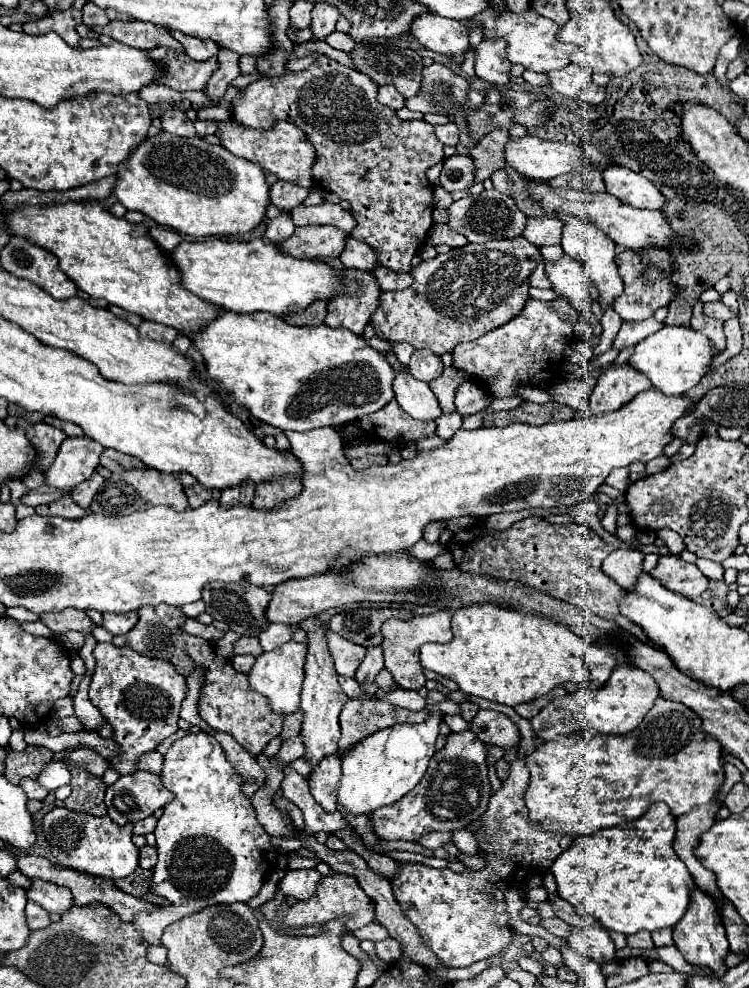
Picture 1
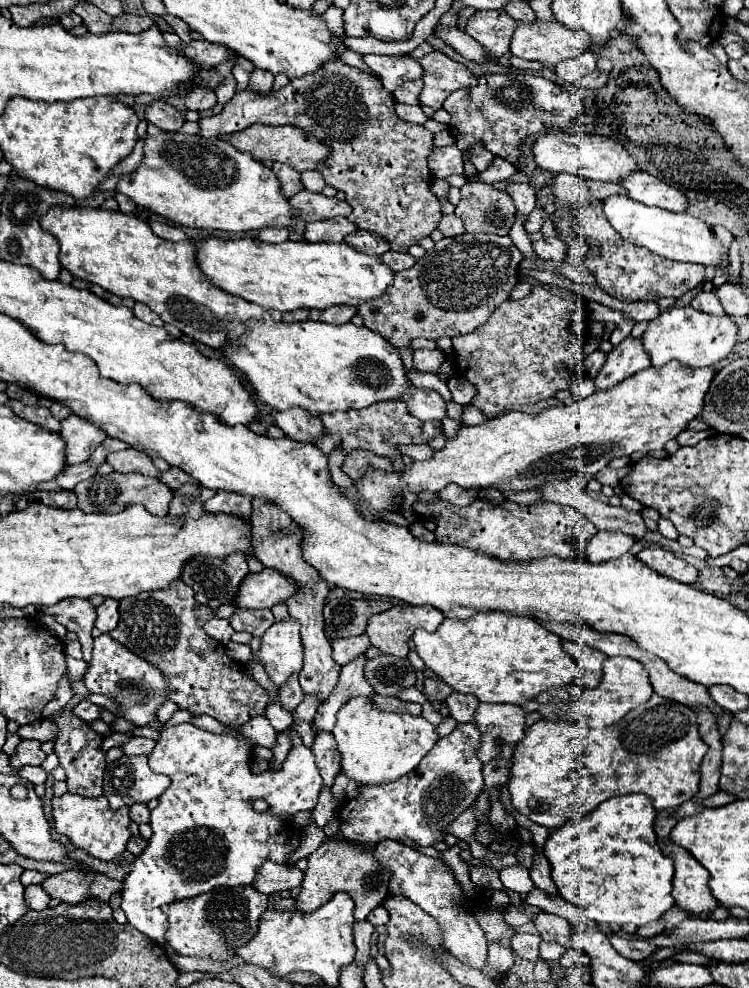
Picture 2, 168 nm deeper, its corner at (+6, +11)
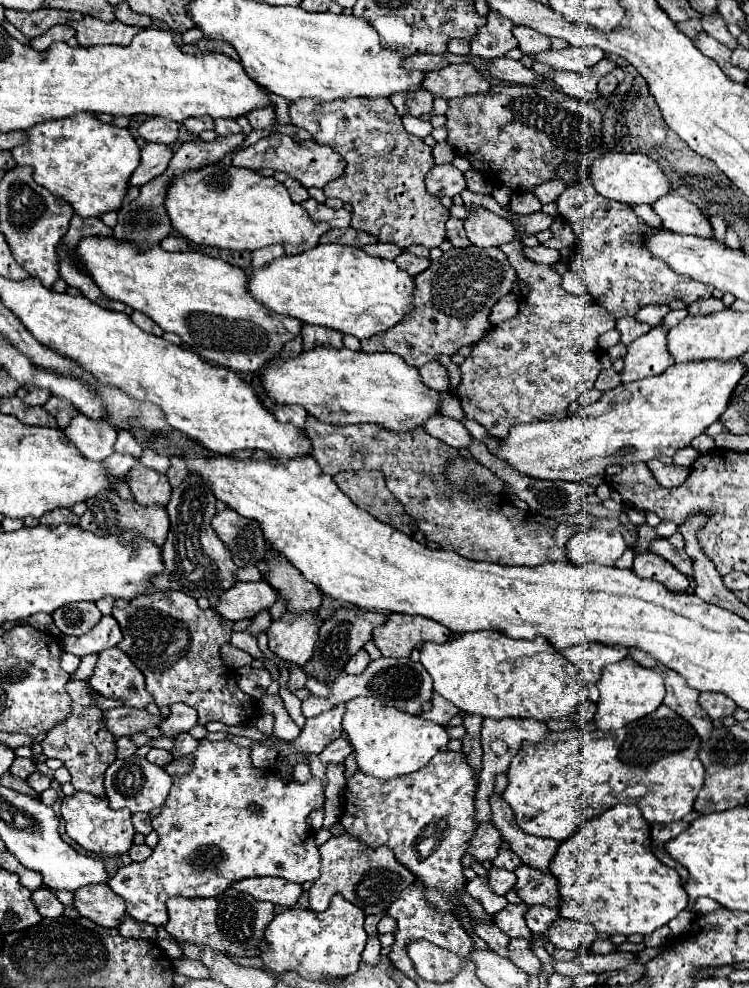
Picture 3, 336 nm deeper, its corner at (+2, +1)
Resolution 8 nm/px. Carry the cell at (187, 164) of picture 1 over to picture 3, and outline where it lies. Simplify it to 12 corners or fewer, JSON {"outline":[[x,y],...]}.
{"outline":[[205,164],[169,186],[187,240],[301,254],[329,230],[287,188]]}

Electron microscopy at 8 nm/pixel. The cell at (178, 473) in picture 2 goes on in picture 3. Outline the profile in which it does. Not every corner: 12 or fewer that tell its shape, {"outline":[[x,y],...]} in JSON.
{"outline":[[171,458],[167,470],[169,484],[177,488],[187,478],[181,458]]}

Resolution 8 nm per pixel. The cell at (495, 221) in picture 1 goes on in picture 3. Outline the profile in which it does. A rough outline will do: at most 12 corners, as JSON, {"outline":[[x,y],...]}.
{"outline":[[465,204],[465,232],[479,248],[515,238],[507,218],[477,204]]}

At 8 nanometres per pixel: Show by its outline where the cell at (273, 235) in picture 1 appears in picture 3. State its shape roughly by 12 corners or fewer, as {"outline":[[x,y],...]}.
{"outline":[[279,244],[253,252],[253,268],[269,264],[285,254]]}

